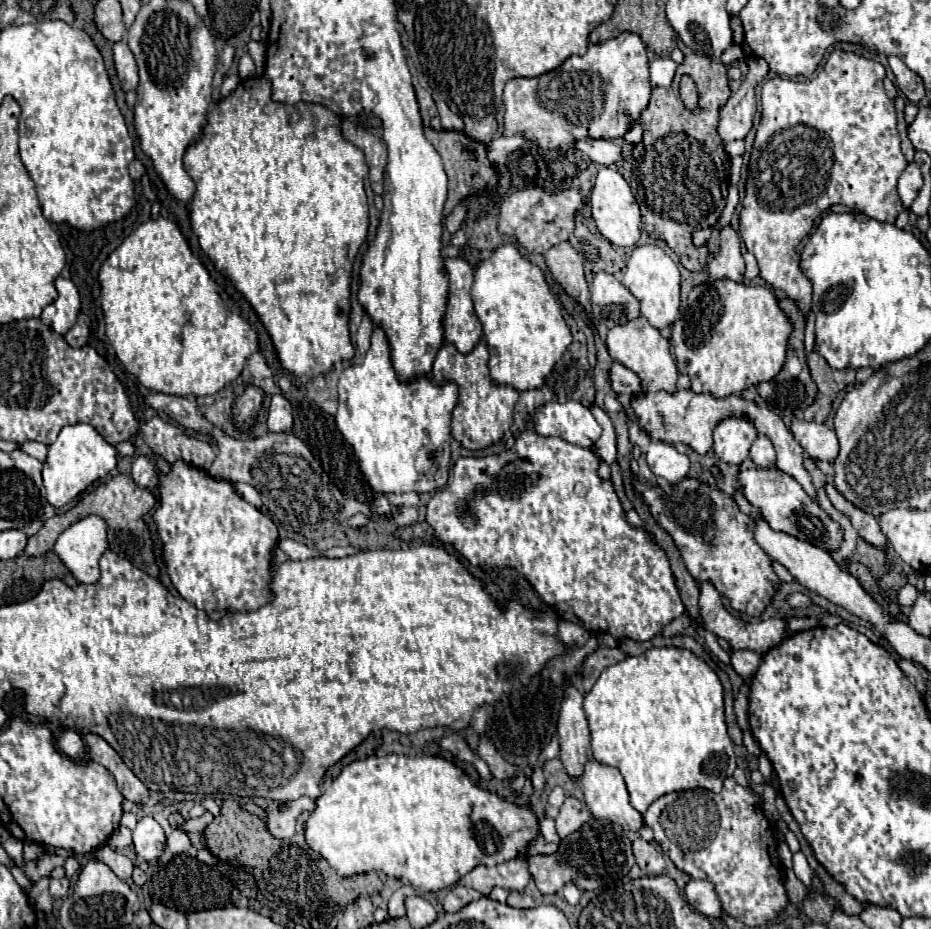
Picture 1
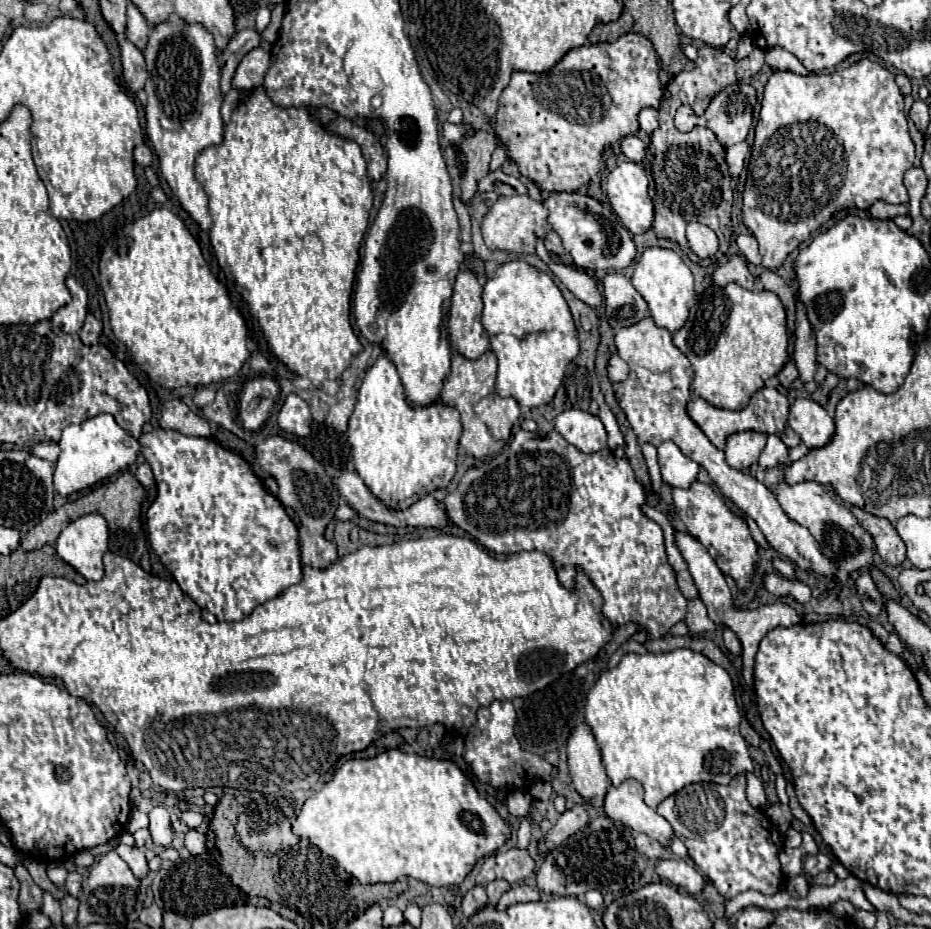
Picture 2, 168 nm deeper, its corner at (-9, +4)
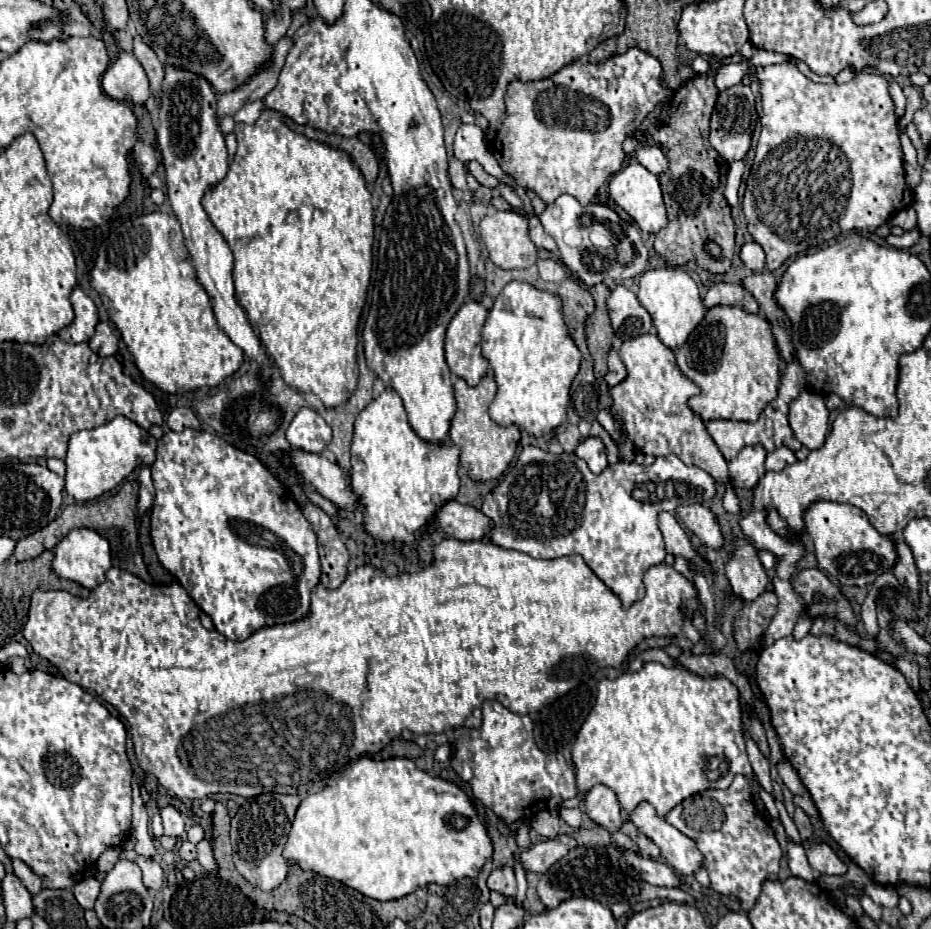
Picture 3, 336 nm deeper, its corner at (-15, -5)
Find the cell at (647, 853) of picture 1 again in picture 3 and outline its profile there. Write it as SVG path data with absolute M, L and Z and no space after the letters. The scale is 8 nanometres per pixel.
M639 833L639 837L637 837L637 847L639 847L639 853L641 853L641 855L651 857L651 859L659 859L659 849L657 849L657 845L655 845L651 839L647 839L645 835L641 835L641 833Z

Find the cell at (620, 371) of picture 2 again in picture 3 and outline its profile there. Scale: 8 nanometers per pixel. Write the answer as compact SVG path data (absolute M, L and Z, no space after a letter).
M611 349L611 353L609 353L609 373L605 375L605 381L609 383L609 387L615 387L615 385L619 385L625 377L627 377L627 369L625 369L625 365L623 365L623 361L619 359L619 355L617 355L617 349Z

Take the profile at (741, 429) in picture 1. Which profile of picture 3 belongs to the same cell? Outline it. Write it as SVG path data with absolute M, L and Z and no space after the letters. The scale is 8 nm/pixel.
M751 445L739 451L739 455L729 463L729 473L737 489L753 489L759 479L765 475L765 457L767 451L763 445Z

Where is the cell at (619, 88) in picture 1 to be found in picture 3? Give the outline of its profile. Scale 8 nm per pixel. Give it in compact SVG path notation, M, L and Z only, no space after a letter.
M631 47L623 55L615 55L601 63L575 61L549 79L509 83L505 95L507 117L499 137L491 143L491 153L507 175L511 175L521 187L533 189L547 205L563 193L575 197L581 205L589 205L599 187L603 187L609 177L621 169L625 159L625 155L621 155L621 143L635 135L645 117L669 99L671 91L661 85L659 59L637 47Z

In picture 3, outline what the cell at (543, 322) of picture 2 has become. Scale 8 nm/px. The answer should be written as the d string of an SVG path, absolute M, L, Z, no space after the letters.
M525 281L507 283L487 315L481 347L497 381L497 395L489 407L495 423L515 423L531 435L543 435L567 419L565 409L581 353L563 321L563 301L557 293L535 289Z

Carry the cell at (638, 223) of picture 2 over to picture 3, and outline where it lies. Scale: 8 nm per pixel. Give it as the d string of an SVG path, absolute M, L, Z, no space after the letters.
M631 163L625 169L617 171L609 181L609 195L621 209L625 209L635 219L635 223L643 233L659 233L667 225L667 213L665 213L659 177L649 173L643 165Z

